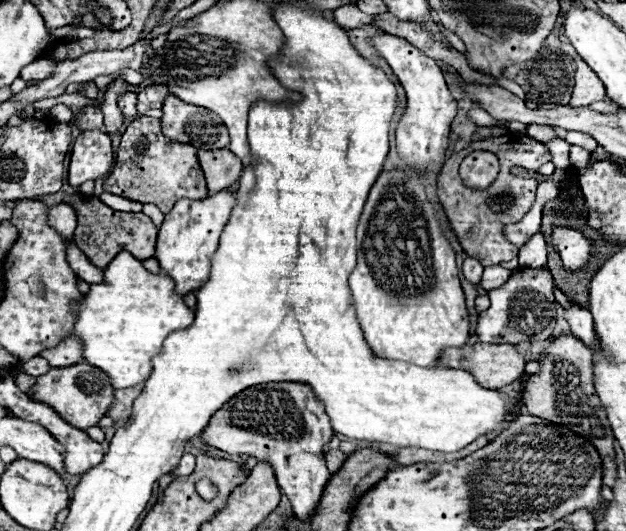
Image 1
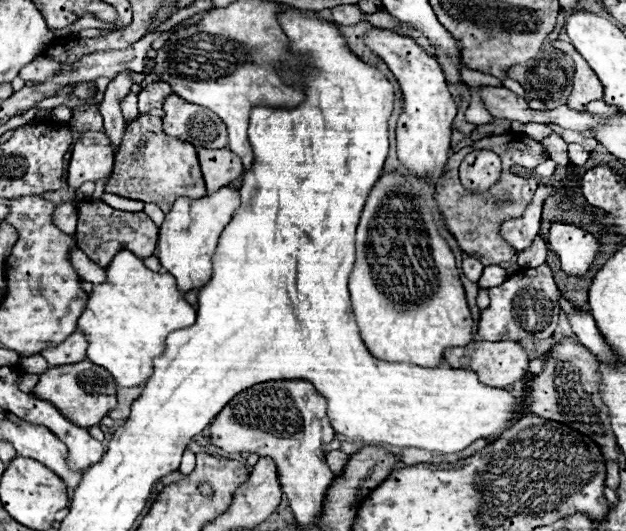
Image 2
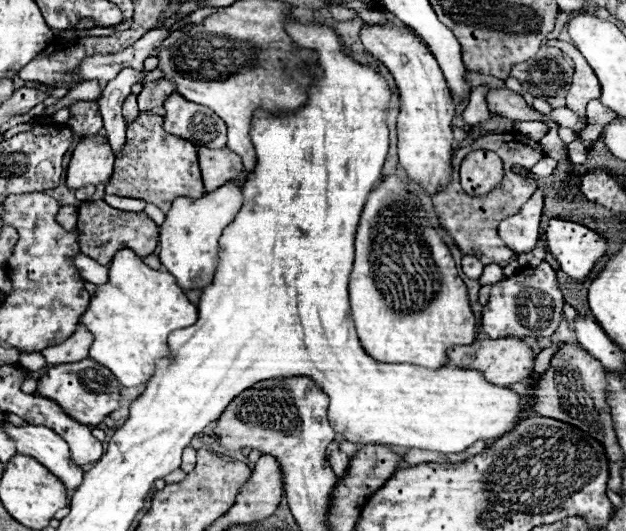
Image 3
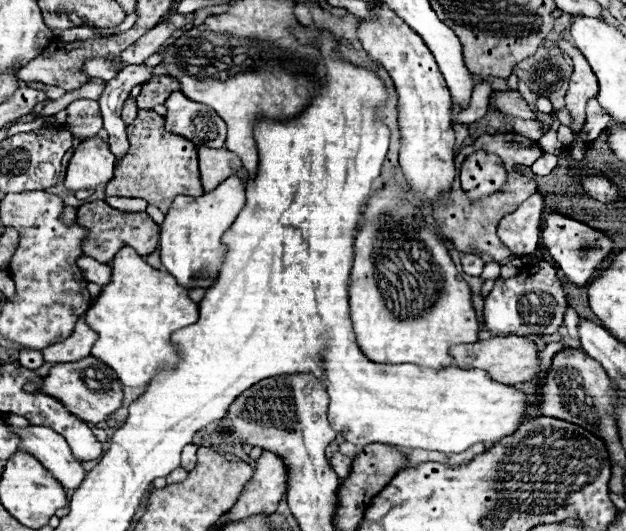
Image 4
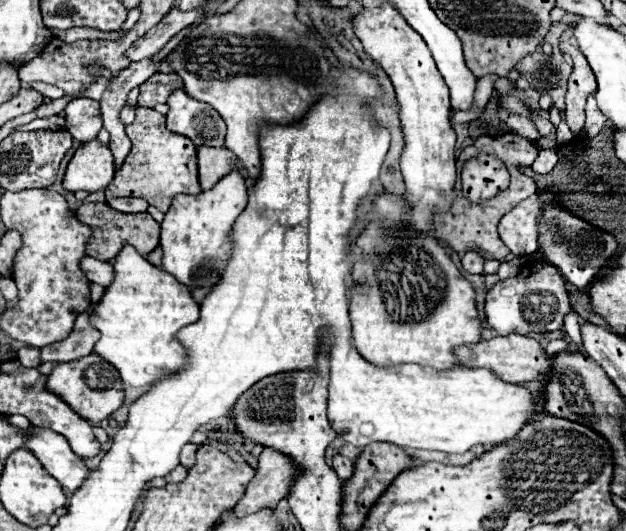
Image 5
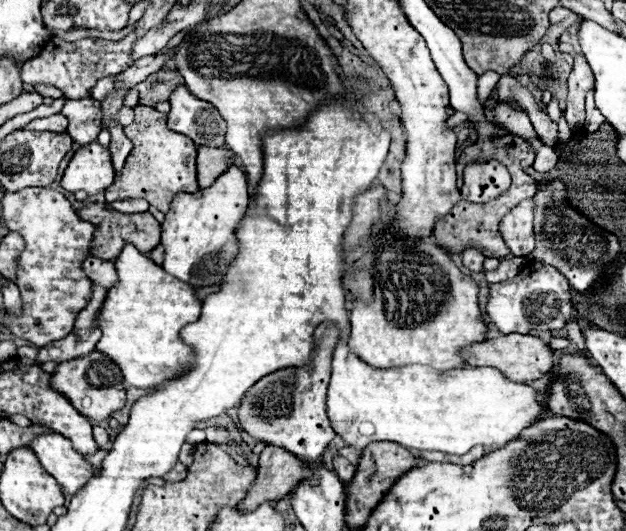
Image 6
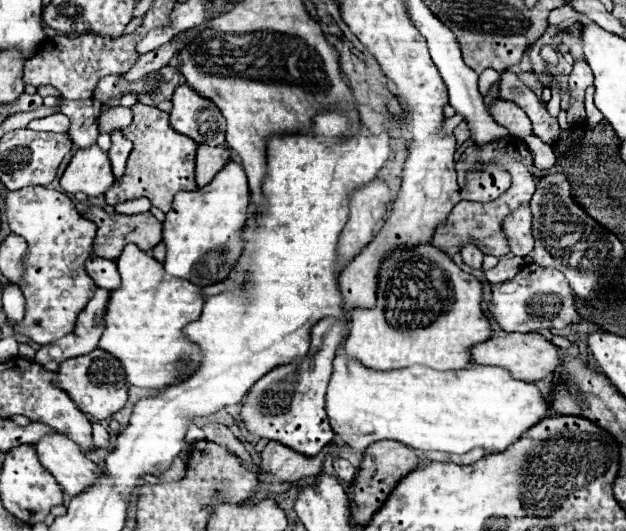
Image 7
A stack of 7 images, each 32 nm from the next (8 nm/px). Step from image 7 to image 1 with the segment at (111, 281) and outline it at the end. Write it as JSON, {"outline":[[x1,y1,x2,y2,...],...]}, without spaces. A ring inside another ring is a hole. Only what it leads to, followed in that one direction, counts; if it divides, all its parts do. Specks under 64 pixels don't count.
{"outline":[[68,244,68,248,66,248,66,260,68,260,70,268,76,272,78,278,82,278,82,280,86,280,90,284,102,282,102,270,100,268,94,268,86,260,86,256,74,244]]}

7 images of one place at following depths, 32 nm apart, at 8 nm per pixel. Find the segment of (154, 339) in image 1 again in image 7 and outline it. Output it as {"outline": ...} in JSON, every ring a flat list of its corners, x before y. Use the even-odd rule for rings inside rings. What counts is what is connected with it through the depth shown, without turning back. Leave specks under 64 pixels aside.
{"outline":[[134,244,124,248,116,266,122,284,116,292,110,292,102,318,104,334,98,348,104,348,120,360,130,386,164,388,164,384,184,380,200,362,198,346,182,336,182,328,200,316,204,304,200,286,166,274,160,262,156,262,148,252,140,252]]}

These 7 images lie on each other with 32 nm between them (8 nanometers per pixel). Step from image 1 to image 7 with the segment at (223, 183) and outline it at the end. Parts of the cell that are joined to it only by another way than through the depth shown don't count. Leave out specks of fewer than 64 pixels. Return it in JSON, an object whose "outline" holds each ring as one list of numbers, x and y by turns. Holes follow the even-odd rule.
{"outline":[[198,146,198,154,196,154,196,182,198,186,208,186,210,180,214,180,216,172,220,172,220,168,224,168,224,164,228,164,228,160,232,160,232,152,224,146]]}

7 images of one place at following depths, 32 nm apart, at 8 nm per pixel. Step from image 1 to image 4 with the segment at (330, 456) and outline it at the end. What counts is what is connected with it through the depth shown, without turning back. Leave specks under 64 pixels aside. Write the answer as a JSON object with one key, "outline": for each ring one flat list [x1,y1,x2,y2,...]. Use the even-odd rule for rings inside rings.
{"outline":[[334,452,332,458,330,458,330,464,332,464,334,472,338,474,338,478,346,478,346,476,350,474,350,464,352,464,352,460,350,460,348,456,344,456,344,454,340,454,340,452]]}

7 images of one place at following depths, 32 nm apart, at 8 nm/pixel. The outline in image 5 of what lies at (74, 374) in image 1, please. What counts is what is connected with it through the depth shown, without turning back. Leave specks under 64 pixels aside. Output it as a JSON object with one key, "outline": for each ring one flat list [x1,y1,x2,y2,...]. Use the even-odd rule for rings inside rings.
{"outline":[[96,354,84,356,84,360,76,360,72,364,56,364,48,374,46,390,52,394,58,394,74,412,80,414,80,418,88,422,102,422,110,418,110,414,124,404,122,380,116,368,104,362]]}

